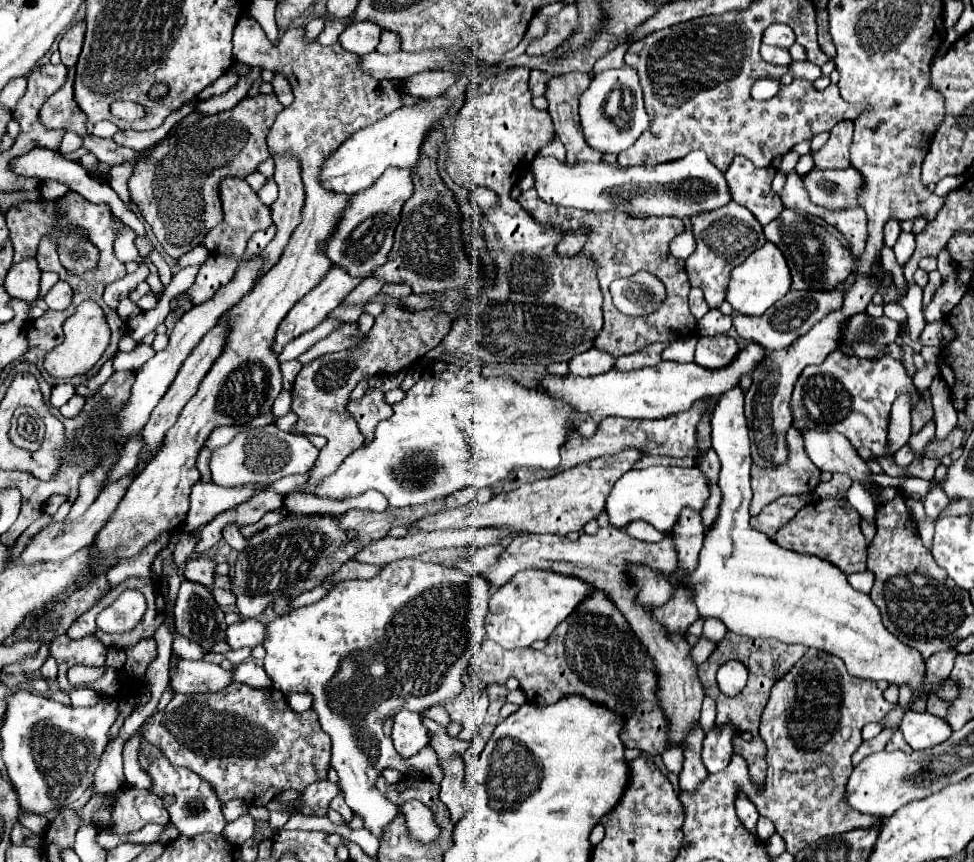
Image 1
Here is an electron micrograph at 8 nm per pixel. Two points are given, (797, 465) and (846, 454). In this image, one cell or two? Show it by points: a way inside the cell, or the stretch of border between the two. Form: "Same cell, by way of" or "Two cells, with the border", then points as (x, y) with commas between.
Two cells, with the border (799, 430), (802, 434), (804, 449), (807, 451), (810, 461), (821, 472)

